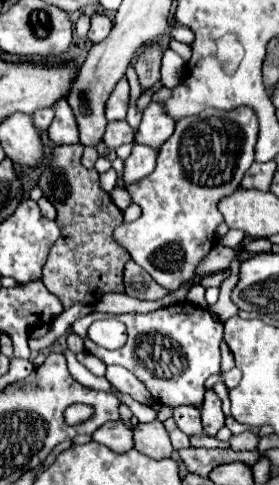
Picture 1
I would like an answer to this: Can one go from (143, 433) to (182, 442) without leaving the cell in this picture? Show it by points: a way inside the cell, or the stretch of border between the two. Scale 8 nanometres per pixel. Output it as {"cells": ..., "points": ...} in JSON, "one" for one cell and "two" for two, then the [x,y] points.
{"cells":"two","points":[[164,423],[164,426],[168,431],[168,436],[170,437],[170,442],[173,446],[173,451],[175,453]]}

